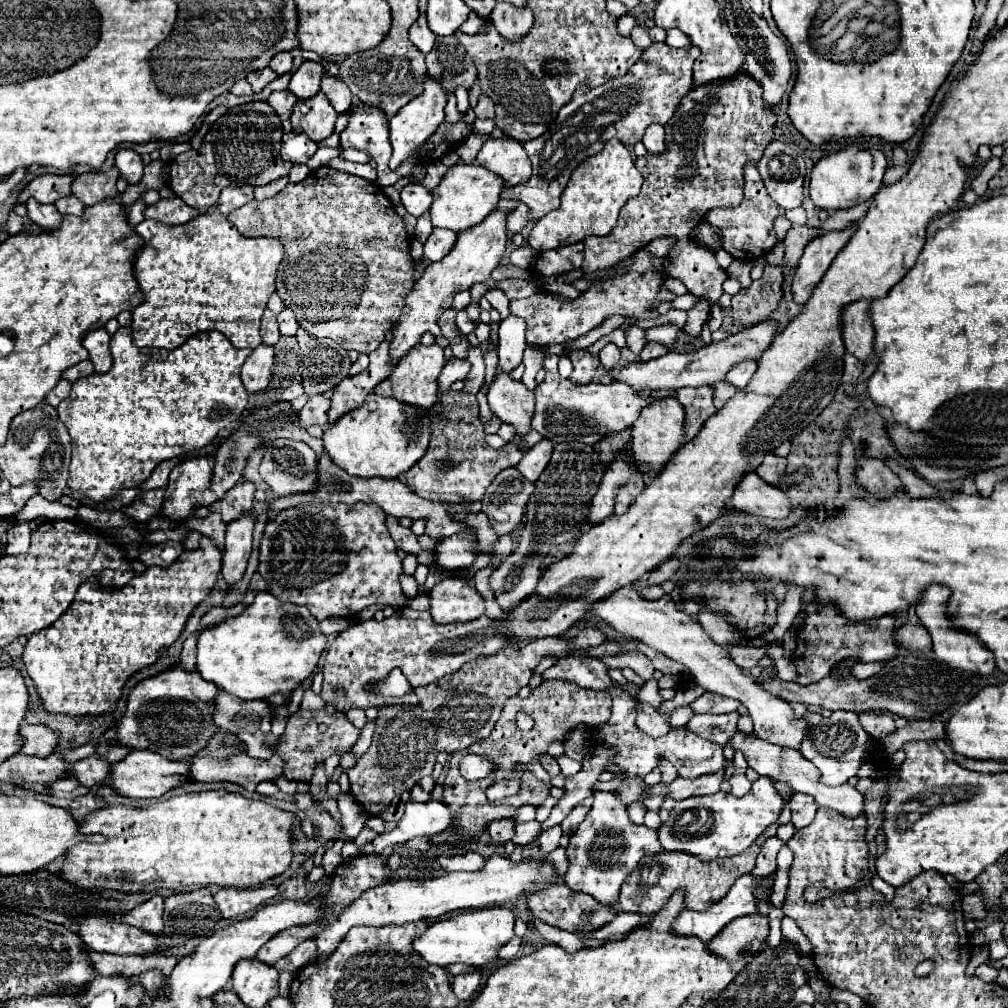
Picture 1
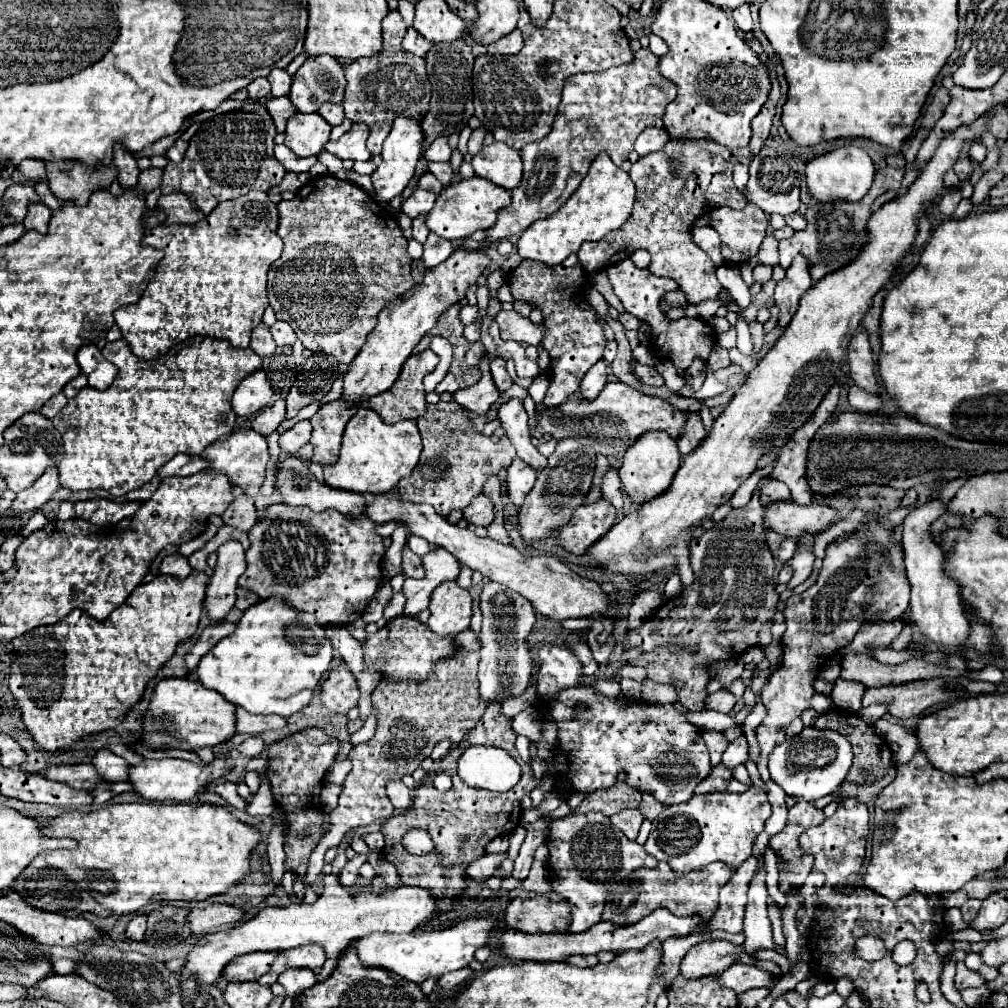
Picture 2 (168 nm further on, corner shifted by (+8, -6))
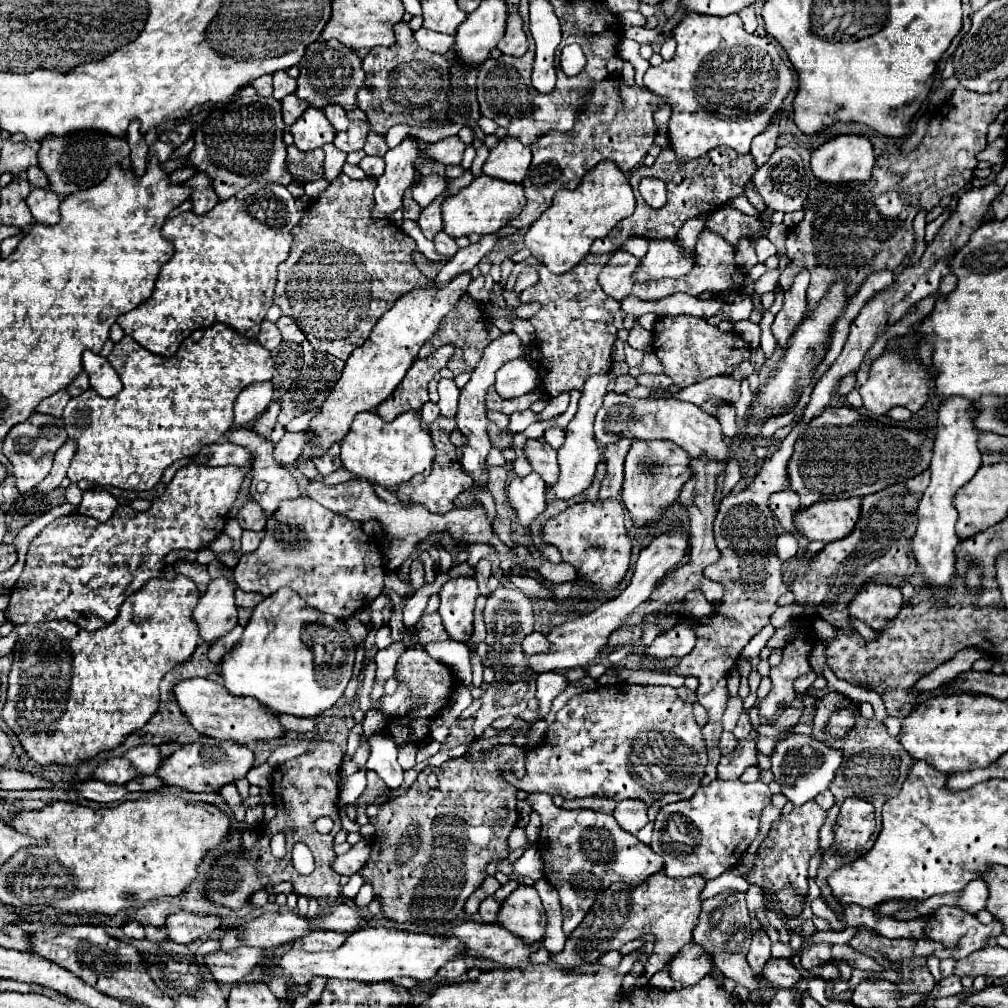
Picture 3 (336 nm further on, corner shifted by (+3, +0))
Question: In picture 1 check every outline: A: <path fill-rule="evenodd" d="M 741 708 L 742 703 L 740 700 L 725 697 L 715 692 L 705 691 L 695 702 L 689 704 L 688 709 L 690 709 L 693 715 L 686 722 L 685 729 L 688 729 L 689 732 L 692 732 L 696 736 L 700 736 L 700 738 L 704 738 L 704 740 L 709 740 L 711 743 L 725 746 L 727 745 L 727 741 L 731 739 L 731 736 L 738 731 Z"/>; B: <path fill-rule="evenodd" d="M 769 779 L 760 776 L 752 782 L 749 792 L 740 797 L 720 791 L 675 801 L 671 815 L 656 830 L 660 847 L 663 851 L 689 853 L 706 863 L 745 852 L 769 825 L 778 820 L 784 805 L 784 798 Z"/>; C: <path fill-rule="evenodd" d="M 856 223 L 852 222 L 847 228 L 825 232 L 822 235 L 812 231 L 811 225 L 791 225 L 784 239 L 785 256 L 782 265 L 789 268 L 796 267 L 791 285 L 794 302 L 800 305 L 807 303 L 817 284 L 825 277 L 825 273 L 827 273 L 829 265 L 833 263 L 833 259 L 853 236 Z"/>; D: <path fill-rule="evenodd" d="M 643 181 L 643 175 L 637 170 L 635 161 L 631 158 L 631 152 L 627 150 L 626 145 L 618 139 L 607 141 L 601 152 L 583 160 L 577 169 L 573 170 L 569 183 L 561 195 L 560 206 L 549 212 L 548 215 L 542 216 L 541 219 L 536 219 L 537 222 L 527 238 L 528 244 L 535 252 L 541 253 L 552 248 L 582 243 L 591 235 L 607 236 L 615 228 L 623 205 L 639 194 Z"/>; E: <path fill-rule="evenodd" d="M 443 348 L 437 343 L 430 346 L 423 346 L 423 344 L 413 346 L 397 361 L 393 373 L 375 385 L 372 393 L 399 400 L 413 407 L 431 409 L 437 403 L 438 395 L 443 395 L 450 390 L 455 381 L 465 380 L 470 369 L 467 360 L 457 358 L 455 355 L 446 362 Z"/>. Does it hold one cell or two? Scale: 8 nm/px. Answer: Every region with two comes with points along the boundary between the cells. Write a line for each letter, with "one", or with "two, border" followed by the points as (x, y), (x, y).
A: two, border (739, 710), (717, 714), (693, 714)
B: one
C: two, border (817, 233), (804, 246), (796, 266)
D: one
E: two, border (445, 361), (436, 377), (438, 394)

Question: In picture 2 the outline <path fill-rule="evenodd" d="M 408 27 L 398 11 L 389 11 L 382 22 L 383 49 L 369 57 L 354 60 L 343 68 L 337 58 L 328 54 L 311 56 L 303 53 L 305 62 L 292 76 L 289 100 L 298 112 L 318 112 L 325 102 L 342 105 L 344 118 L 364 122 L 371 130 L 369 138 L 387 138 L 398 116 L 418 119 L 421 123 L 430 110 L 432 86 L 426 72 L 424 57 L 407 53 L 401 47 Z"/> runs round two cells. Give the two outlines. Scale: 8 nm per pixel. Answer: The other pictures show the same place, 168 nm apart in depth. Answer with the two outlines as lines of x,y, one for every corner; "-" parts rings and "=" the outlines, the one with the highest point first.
389,11
382,22
383,49
369,57
354,60
346,66
347,87
343,98
344,118
364,122
371,130
369,138
387,138
398,116
418,119
421,123
430,110
432,86
426,72
424,57
407,53
401,47
408,27
398,11
=
328,54
303,55
305,62
292,76
288,95
293,106
306,114
318,112
325,102
342,105
347,82
341,62

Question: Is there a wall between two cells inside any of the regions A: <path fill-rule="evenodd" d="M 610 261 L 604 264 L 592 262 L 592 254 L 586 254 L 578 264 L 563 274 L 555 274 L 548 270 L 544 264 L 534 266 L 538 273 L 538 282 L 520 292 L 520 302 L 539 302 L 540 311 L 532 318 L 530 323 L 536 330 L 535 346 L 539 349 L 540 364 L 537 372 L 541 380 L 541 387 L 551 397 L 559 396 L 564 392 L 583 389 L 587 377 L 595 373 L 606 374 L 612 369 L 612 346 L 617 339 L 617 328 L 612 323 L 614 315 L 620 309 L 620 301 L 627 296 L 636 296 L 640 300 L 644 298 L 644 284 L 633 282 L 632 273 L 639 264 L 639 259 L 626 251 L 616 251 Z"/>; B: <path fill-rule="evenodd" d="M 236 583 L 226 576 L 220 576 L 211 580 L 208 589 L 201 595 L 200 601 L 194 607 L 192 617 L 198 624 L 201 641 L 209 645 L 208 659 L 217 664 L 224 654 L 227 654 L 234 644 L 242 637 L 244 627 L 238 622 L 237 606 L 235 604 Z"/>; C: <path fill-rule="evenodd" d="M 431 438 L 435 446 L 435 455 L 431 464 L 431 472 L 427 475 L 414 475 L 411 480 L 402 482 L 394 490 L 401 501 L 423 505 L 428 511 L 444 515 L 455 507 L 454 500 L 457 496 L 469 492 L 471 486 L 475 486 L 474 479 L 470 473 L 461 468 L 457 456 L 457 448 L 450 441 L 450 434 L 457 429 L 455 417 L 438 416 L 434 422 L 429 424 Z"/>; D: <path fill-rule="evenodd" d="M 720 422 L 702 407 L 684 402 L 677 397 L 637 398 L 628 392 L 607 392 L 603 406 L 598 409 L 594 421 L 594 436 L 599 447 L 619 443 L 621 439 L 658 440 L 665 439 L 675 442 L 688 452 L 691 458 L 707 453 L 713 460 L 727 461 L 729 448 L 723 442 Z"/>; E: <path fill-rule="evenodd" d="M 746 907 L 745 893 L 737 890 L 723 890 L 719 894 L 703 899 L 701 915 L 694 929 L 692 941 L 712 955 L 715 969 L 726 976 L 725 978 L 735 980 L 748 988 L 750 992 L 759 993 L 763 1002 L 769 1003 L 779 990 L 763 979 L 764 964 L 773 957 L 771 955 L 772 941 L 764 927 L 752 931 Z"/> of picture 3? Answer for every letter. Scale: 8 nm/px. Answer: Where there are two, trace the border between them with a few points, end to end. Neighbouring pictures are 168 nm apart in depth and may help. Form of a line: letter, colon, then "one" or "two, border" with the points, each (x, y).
A: two, border (604, 266), (597, 275), (597, 282), (607, 295), (619, 301)
B: two, border (238, 623), (223, 635), (214, 639), (209, 645)
C: one
D: one
E: two, border (753, 931), (746, 952), (746, 960), (750, 970), (762, 977)

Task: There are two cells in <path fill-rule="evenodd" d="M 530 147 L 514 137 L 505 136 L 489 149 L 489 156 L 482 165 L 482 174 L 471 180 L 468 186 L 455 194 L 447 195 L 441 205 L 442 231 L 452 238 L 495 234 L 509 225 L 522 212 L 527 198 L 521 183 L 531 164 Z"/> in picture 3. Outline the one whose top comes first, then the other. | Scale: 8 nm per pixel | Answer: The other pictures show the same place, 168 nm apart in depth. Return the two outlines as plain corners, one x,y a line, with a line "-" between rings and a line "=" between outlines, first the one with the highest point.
508,135
489,149
482,173
506,183
522,183
529,171
531,159
530,147
=
482,173
472,179
468,186
455,194
447,195
444,199
441,205
442,231
454,239
469,237
470,234
480,234
480,236
495,234
522,212
526,201
521,183
506,183

